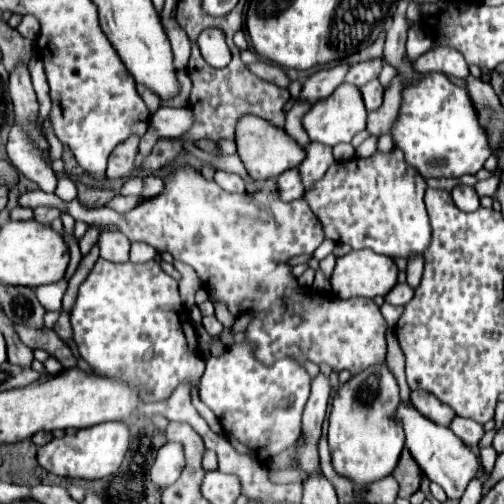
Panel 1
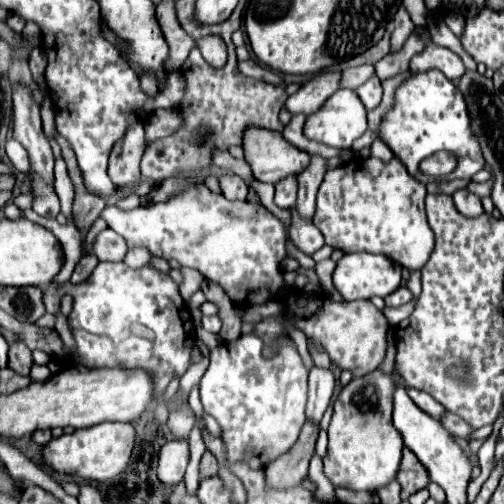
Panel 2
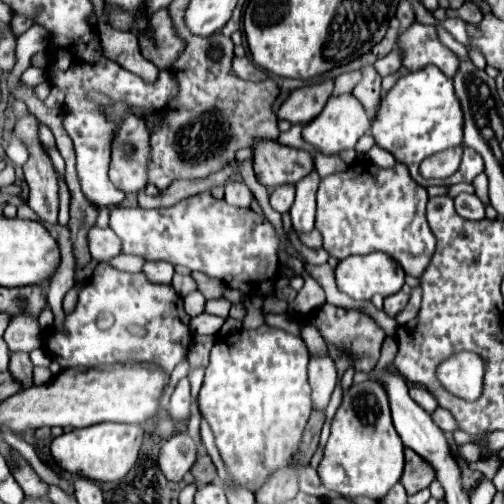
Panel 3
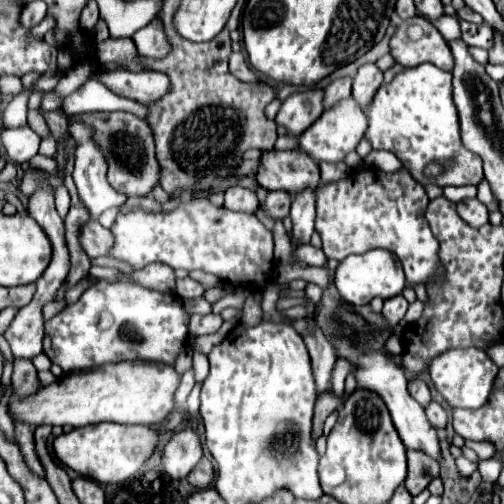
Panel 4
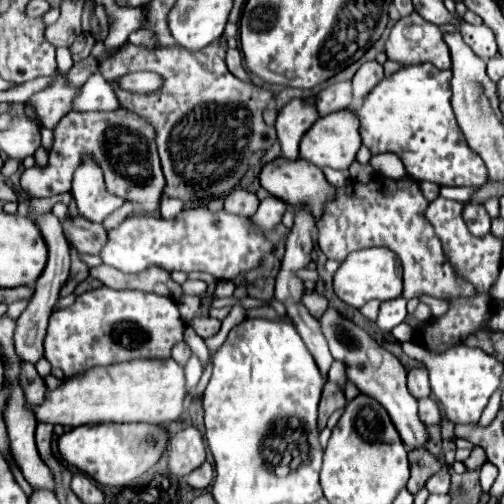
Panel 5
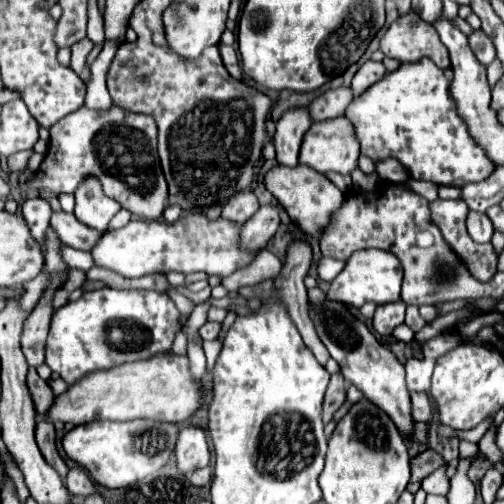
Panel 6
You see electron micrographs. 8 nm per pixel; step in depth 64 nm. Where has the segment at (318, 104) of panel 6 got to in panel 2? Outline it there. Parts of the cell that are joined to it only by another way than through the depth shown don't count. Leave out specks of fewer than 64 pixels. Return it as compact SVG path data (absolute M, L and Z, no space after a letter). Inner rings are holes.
M356 66L356 68L348 68L348 70L342 72L340 88L356 90L356 88L358 88L360 84L364 84L372 74L374 74L374 66Z

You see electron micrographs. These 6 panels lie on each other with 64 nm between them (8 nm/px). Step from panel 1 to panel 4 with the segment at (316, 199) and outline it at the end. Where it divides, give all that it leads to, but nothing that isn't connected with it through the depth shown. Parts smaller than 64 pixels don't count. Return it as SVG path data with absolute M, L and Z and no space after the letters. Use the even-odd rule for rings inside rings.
M364 168L350 172L340 182L322 184L316 192L316 230L322 238L322 250L326 258L340 262L350 254L384 248L394 252L402 262L408 288L444 280L444 266L440 266L438 258L438 240L424 218L428 202L424 186L416 184L416 180L408 176L406 168L396 174Z

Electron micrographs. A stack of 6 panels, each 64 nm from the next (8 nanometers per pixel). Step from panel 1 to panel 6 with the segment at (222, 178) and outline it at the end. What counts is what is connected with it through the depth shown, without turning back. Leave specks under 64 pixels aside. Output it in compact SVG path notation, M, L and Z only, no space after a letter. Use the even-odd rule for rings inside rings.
M252 190L246 192L238 192L238 196L232 196L224 208L222 208L222 218L234 222L234 224L244 224L250 216L256 214L256 210L260 208L256 196Z

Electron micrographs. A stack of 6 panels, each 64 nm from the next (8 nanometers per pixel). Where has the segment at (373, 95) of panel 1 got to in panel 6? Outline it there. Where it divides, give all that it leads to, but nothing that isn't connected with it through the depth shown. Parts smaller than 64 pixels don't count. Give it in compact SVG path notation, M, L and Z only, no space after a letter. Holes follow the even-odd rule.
M368 60L366 64L362 64L360 70L356 72L356 76L352 78L352 92L354 92L354 96L362 94L368 86L372 86L374 82L378 82L384 74L386 74L386 68L384 68L382 62Z

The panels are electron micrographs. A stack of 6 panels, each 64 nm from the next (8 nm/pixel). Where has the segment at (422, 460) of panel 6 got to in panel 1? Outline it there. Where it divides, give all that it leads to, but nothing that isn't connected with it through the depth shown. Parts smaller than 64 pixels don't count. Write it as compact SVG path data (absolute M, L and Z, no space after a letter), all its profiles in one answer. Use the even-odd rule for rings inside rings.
M408 448L402 450L402 456L400 456L400 462L392 474L398 484L400 484L400 492L398 496L400 498L410 498L422 484L422 476L424 472L420 470L420 466L416 464L416 460L412 458L412 454L408 452Z

